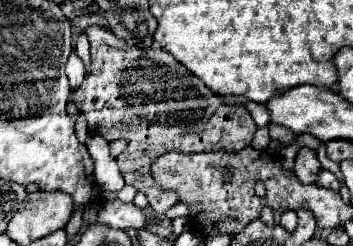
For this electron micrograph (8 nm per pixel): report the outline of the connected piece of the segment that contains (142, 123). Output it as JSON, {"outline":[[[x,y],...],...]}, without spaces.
{"outline":[[[99,26],[87,28],[85,34],[91,42],[91,70],[81,88],[75,90],[71,98],[79,106],[81,114],[87,118],[91,132],[95,130],[109,142],[117,138],[127,140],[127,148],[117,156],[117,164],[121,168],[123,178],[139,192],[147,194],[155,214],[165,214],[171,206],[175,206],[177,194],[173,194],[173,190],[161,190],[161,186],[153,182],[151,176],[153,158],[159,158],[165,152],[183,152],[183,154],[239,152],[251,144],[257,126],[251,114],[247,122],[247,108],[243,104],[225,104],[221,96],[213,94],[197,76],[193,76],[185,66],[181,66],[181,62],[177,62],[171,54],[161,50],[159,52],[161,58],[157,60],[157,54],[141,50],[139,46],[129,46],[125,44],[123,38],[117,38],[113,32],[103,30]]]}

